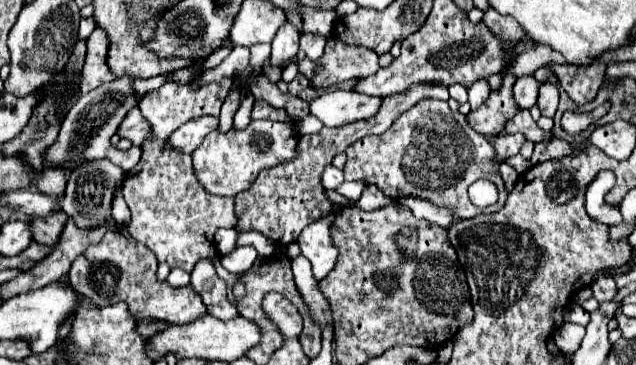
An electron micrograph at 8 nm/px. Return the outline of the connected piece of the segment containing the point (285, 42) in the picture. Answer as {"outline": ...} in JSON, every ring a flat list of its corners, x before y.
{"outline":[[284,22,280,26,280,30,276,32,274,40,272,40,272,64,274,66,284,66,292,56,296,56,298,52,298,38,300,38,300,32,294,24,290,22]]}

